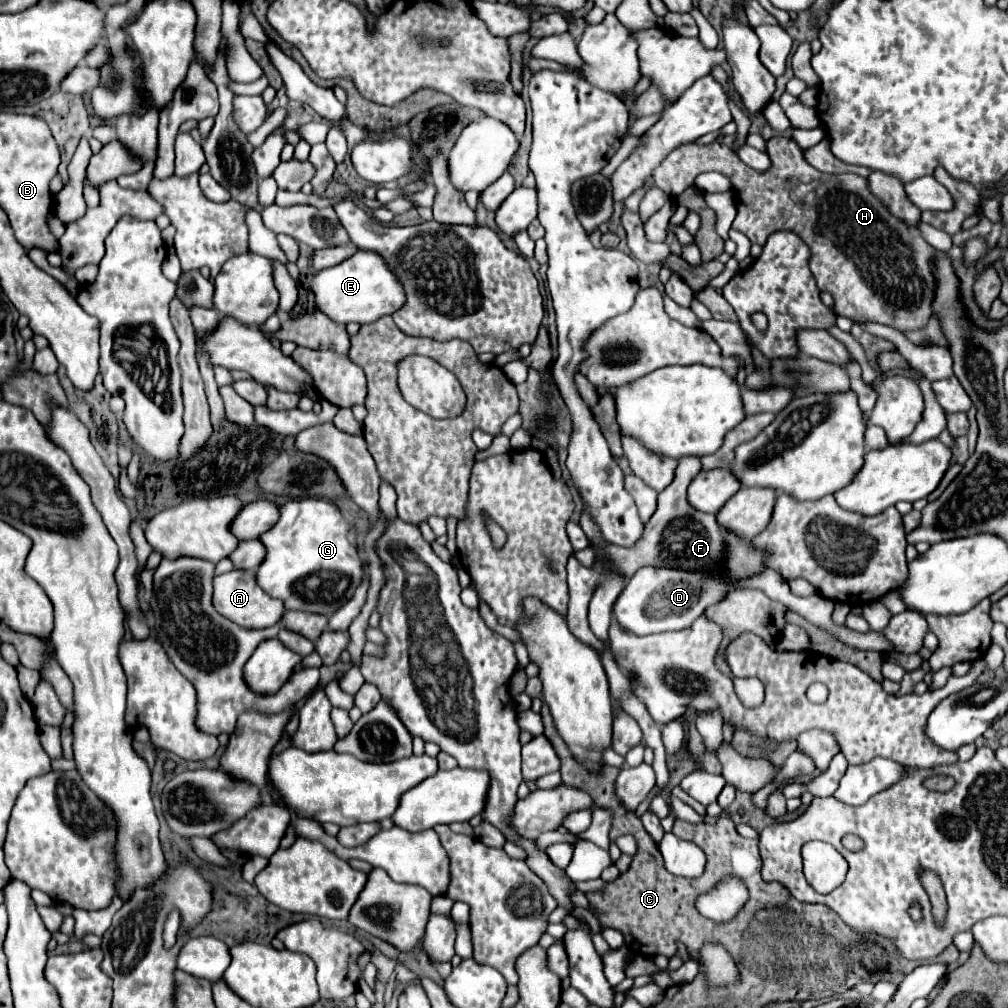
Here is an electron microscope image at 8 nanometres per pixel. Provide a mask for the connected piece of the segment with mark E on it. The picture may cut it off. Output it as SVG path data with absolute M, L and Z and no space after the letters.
M358 251L340 265L318 271L312 281L312 291L316 297L316 307L332 317L332 321L344 325L352 321L362 325L374 323L378 317L392 315L406 303L406 291L402 283L376 251Z

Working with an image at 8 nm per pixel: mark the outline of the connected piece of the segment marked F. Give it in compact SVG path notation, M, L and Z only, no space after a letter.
M684 457L678 461L674 481L658 495L658 509L652 519L646 523L644 537L634 549L624 549L618 545L606 545L604 549L596 549L598 565L604 565L604 559L612 559L614 565L630 579L644 565L668 565L682 569L702 569L714 571L718 569L724 557L724 537L720 537L720 527L716 523L716 515L706 515L696 511L688 499L686 489L690 481L700 473L702 465L698 457Z

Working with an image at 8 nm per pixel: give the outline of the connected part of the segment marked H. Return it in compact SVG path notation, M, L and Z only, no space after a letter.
M778 135L768 141L768 155L772 159L772 169L768 173L756 173L754 169L746 167L740 157L726 149L724 143L714 141L710 145L696 145L686 143L676 147L664 163L654 169L654 185L660 187L668 197L678 197L684 189L694 185L694 179L706 171L718 171L732 181L734 201L738 207L738 215L732 223L734 229L744 233L752 243L762 245L770 233L788 229L798 233L806 245L810 245L812 261L810 269L818 281L822 291L834 295L834 311L842 317L848 317L856 323L874 321L898 331L916 331L926 327L932 317L932 301L936 293L936 277L932 273L936 249L924 241L918 227L908 227L904 221L894 217L888 207L872 195L868 189L868 181L858 175L826 175L812 165L806 163L802 147L788 135Z

